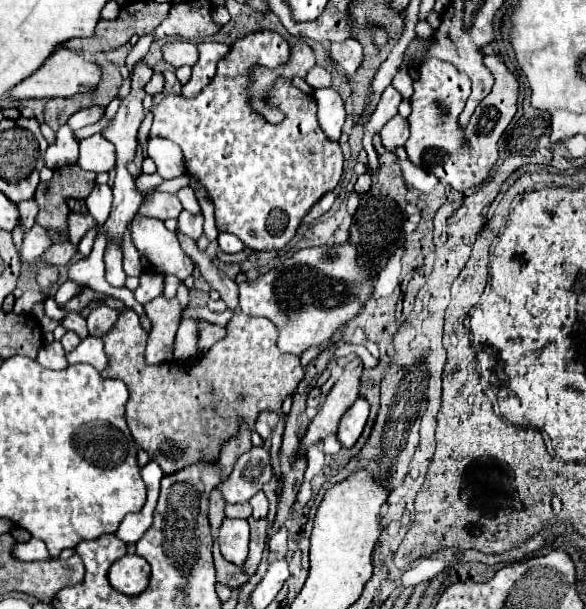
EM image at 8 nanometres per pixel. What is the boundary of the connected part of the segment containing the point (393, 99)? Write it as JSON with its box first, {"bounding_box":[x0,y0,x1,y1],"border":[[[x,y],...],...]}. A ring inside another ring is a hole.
{"bounding_box":[363,86,401,173],"border":[[[387,86],[383,96],[381,96],[381,102],[377,104],[377,110],[373,112],[371,120],[363,126],[365,130],[365,138],[363,138],[363,148],[367,150],[368,165],[376,173],[379,163],[378,154],[373,146],[373,138],[381,132],[381,128],[385,126],[385,122],[397,114],[397,108],[401,104],[401,94],[393,88],[393,86]]]}

